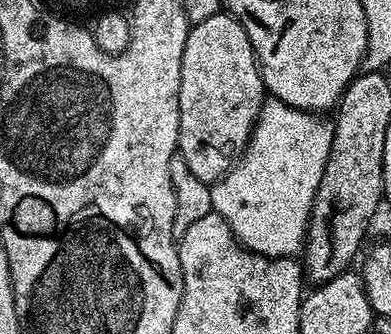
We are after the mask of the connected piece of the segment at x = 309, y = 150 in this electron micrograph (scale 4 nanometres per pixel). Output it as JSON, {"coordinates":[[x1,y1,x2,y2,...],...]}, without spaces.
{"coordinates":[[274,98,264,99,263,109,259,111,259,117,255,123,255,129,251,132,251,140,247,143,247,149,243,155,239,157,235,167,230,168,228,172,215,181,211,185,211,207,215,213,221,218,225,218,225,222,233,230,233,234,239,240,244,248,248,248,250,252,256,252,262,256,277,257,289,256,298,257,305,247,307,239,307,223,311,220,311,207,315,201,317,194,317,186,321,186,321,174,325,174,325,162,329,158,329,150,333,146,333,134,335,133,335,125,330,119,324,118,322,115,314,112,306,112,305,110,297,110,293,106,289,106,285,102]]}

